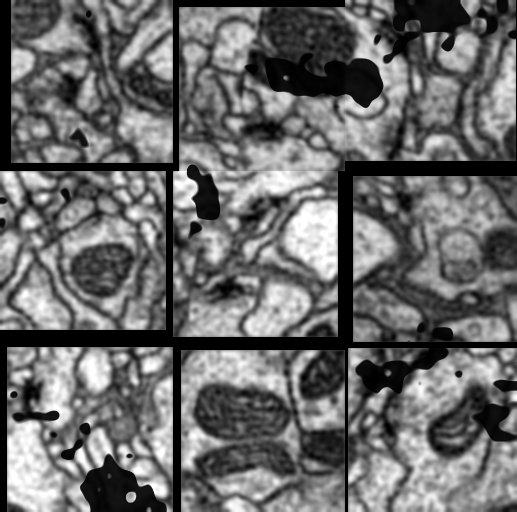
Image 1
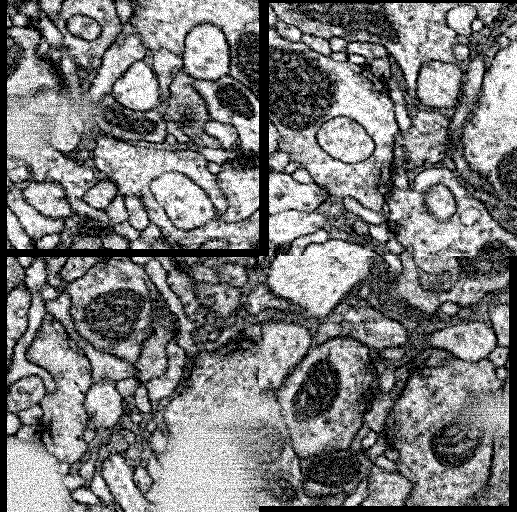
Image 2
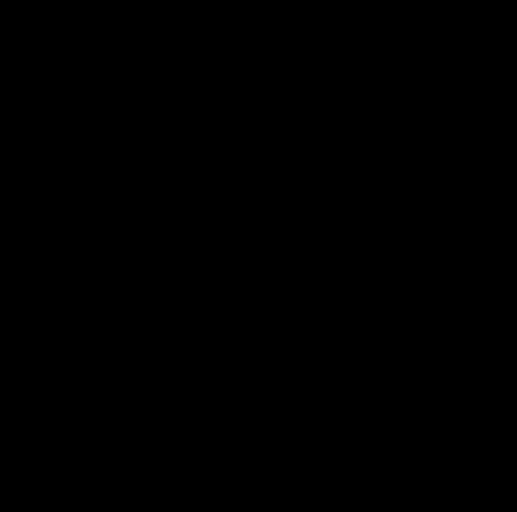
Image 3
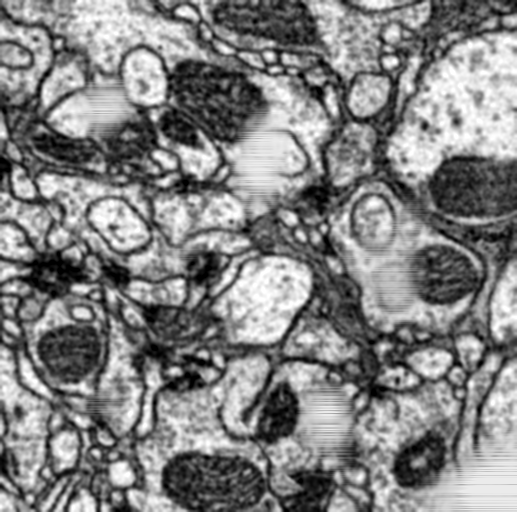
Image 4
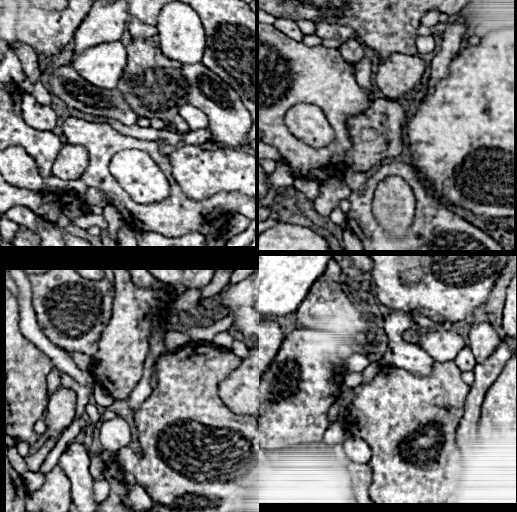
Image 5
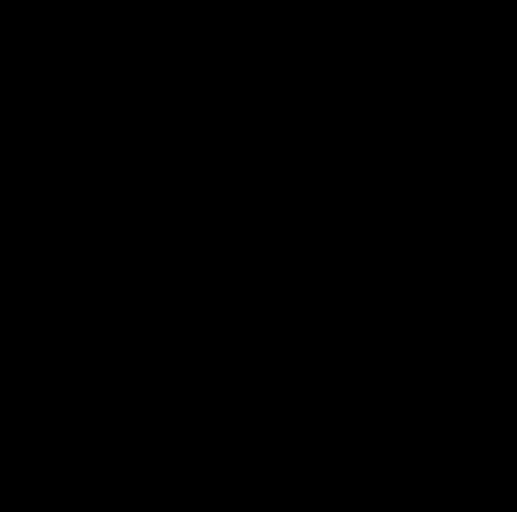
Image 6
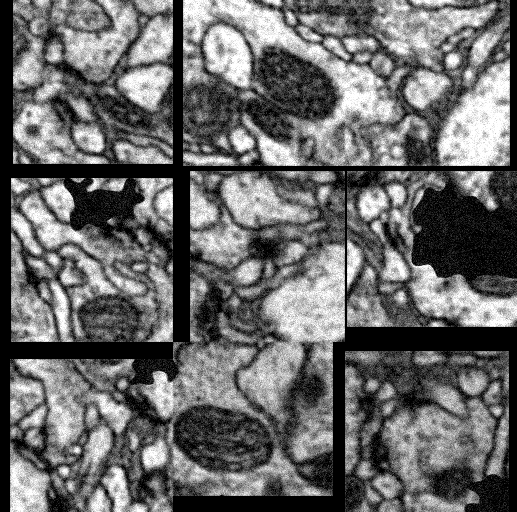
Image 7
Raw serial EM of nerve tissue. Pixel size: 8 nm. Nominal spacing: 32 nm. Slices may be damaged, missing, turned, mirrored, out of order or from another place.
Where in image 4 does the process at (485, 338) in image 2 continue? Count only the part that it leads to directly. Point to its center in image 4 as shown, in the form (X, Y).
(432, 363)

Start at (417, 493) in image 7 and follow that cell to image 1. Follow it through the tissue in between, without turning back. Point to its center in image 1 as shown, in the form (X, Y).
(443, 420)

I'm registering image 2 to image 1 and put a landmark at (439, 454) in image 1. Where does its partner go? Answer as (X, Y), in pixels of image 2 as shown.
(443, 464)

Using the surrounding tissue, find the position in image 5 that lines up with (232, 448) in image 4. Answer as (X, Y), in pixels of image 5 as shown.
(228, 419)

